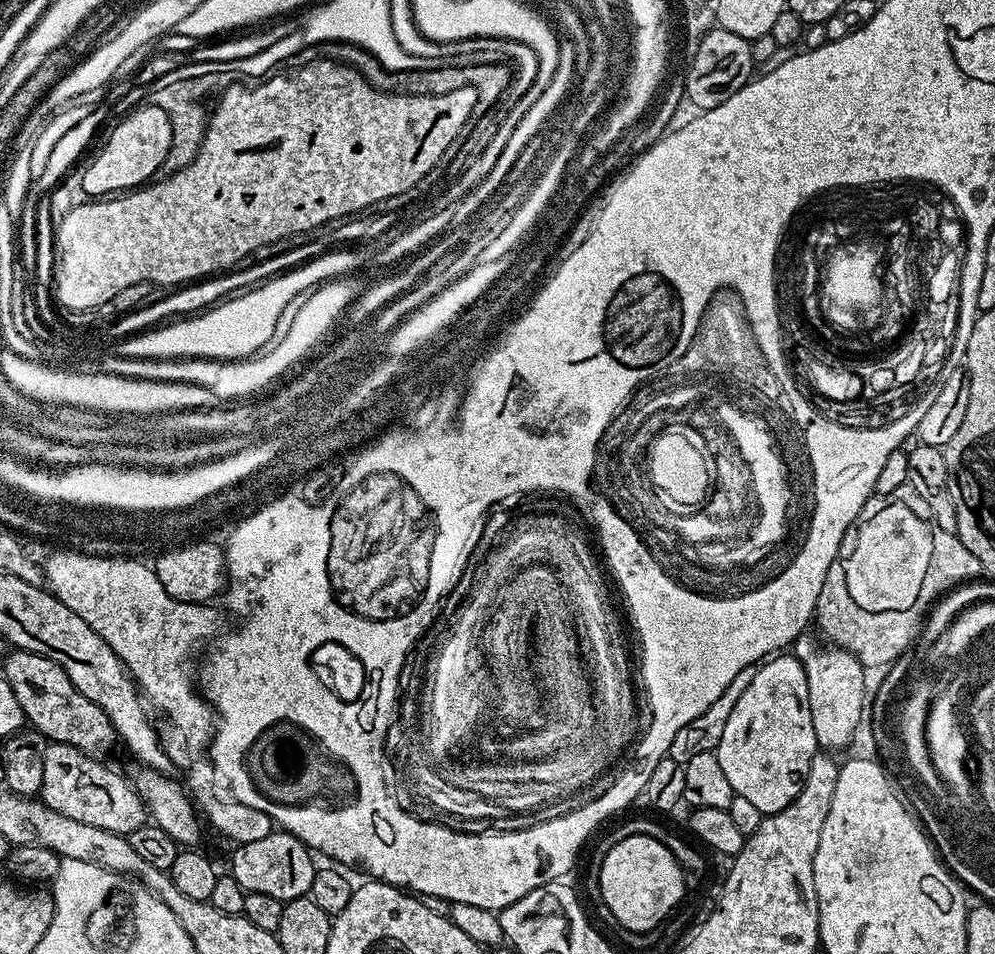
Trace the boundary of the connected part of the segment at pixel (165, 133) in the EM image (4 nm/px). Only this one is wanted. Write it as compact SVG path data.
M141 103L112 133L108 141L100 148L100 153L89 162L80 176L80 188L88 198L108 198L113 194L123 194L147 185L159 173L162 162L166 162L166 154L172 145L172 123L166 118L166 110L158 110L157 106Z

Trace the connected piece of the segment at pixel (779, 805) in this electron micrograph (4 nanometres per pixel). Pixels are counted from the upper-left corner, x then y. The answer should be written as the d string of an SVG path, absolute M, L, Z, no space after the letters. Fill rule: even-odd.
M776 654L765 659L756 668L750 686L746 686L742 698L738 698L738 703L730 713L722 733L722 742L718 742L715 753L733 793L748 799L765 816L786 810L786 806L790 806L790 802L798 798L806 782L806 774L810 774L810 762L814 762L818 754L814 718L810 710L810 686L802 661L792 654Z

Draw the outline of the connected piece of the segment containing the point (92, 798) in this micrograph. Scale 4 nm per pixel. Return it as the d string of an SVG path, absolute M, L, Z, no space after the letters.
M49 743L46 750L46 771L42 773L40 796L48 807L77 822L96 826L127 837L146 822L144 801L135 790L133 781L119 776L102 760L95 760L69 744Z

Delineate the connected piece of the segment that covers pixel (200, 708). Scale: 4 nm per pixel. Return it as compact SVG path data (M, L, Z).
M60 551L64 552L56 552L48 561L43 561L47 587L53 596L70 606L70 610L74 610L74 614L78 614L78 618L82 618L114 654L118 654L143 699L168 719L168 725L159 729L161 741L172 764L184 771L182 780L186 791L203 819L208 819L226 839L232 840L233 845L266 838L266 834L274 831L274 821L267 814L255 816L251 807L235 802L223 804L212 793L214 769L210 749L218 716L194 683L192 659L201 655L204 640L211 641L221 631L221 609L212 608L216 606L211 603L182 604L175 600L166 594L162 582L158 582L155 567L148 565L147 568L142 561L136 560L140 558Z

